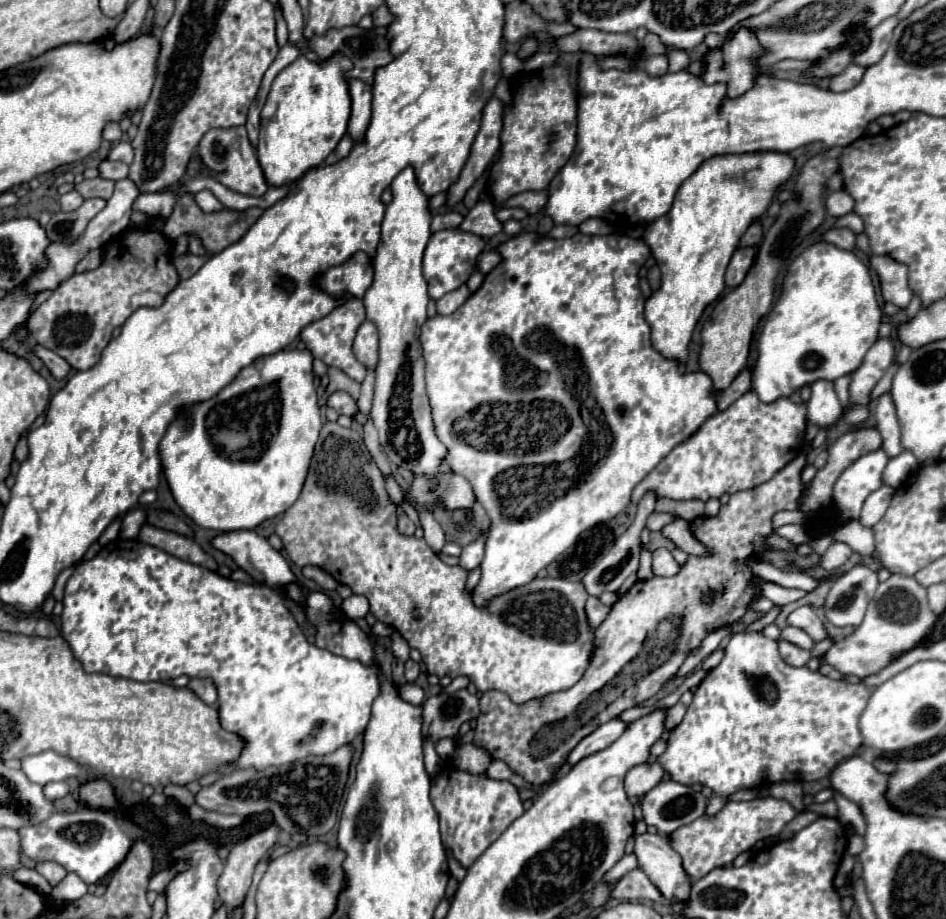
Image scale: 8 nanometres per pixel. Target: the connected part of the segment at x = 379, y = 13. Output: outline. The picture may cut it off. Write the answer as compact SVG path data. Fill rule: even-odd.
M386 5L378 7L378 9L372 13L372 21L374 21L376 27L388 27L390 21L392 21L392 15L390 15L388 7L386 7Z

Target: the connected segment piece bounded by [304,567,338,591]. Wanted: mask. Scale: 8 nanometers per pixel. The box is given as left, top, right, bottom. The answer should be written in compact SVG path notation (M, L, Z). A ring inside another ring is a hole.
M304 567L304 577L314 579L324 591L332 591L332 589L338 587L338 581L330 573L320 569L320 567Z

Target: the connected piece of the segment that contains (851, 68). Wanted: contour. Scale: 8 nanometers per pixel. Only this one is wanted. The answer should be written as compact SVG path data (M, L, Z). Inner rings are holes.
M848 65L842 73L834 75L828 83L828 89L830 91L848 91L852 89L864 75L864 67L858 67L858 65Z

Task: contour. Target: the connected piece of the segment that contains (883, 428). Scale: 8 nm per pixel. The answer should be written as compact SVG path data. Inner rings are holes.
M884 393L878 399L876 423L878 423L876 427L878 427L880 435L882 435L882 449L886 451L886 455L890 459L898 457L904 451L904 447L900 443L900 423L898 423L898 417L896 417L890 393Z

